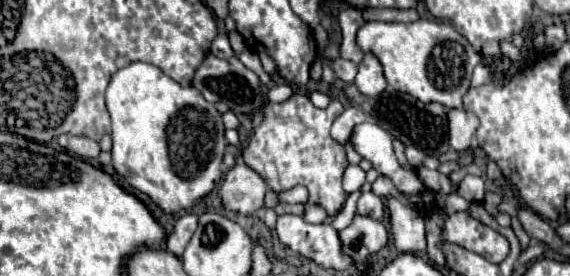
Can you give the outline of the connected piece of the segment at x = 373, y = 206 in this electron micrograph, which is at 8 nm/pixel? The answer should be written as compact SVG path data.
M364 192L358 200L358 214L382 220L384 218L384 200L372 192Z

